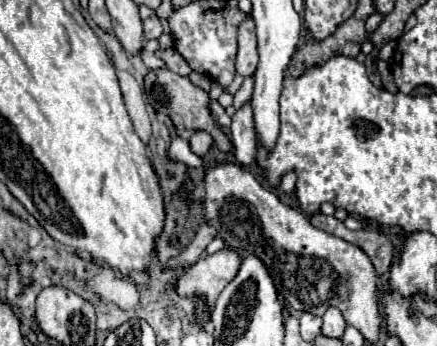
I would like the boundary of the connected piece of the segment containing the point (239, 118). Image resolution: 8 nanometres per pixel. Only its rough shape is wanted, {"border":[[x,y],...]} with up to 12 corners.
{"border":[[251,104],[235,112],[231,142],[237,162],[257,154]]}

